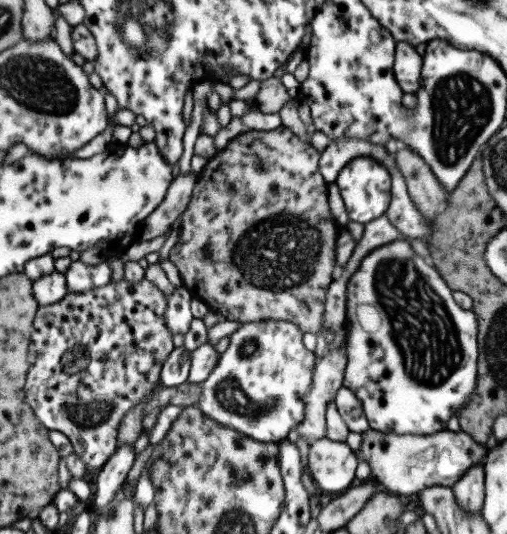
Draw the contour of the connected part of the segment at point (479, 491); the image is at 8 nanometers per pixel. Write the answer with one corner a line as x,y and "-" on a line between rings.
471,467
452,486
454,495
466,515
474,515
482,510
485,496
484,468

